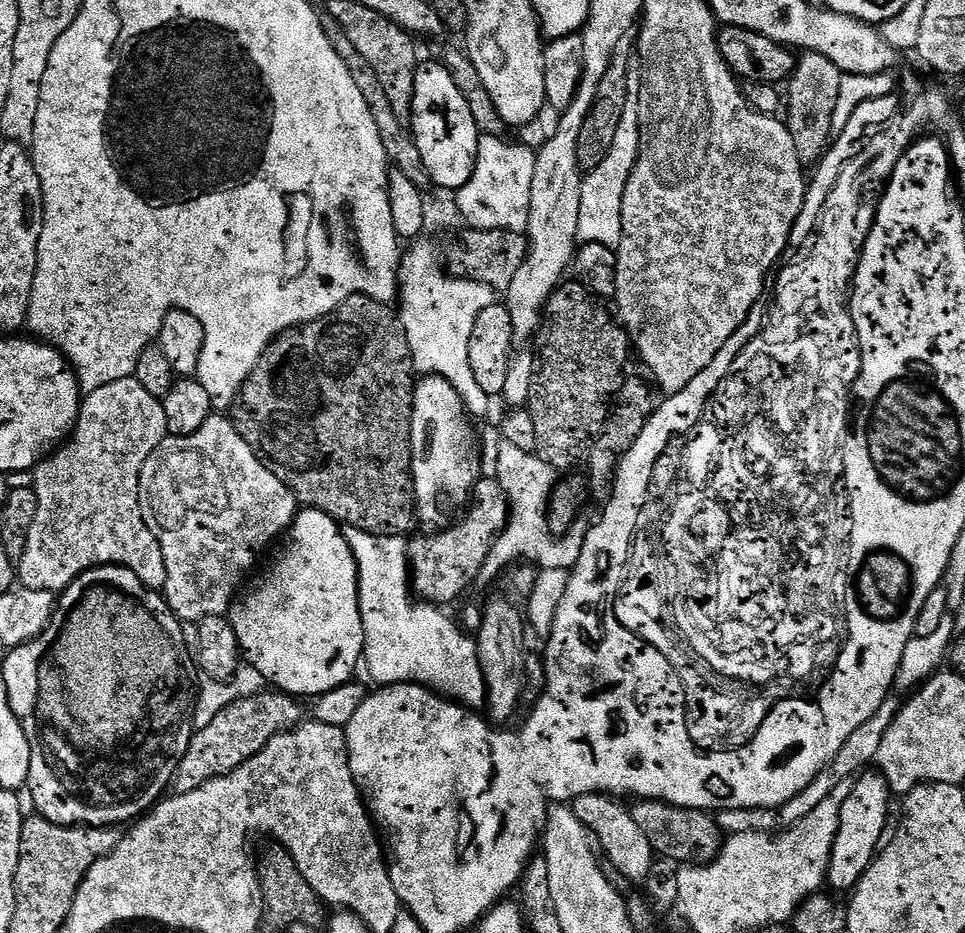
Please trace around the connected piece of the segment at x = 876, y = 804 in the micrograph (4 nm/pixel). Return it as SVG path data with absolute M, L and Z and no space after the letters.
M864 774L851 785L850 798L842 806L838 834L834 838L832 857L828 863L827 887L836 892L851 893L860 883L873 860L876 859L885 839L884 831L888 828L888 815L892 812L894 793L887 776Z

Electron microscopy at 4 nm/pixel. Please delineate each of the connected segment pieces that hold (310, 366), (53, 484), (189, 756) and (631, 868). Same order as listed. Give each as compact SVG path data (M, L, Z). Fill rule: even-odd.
M361 294L350 297L328 315L319 316L317 320L310 320L307 324L287 328L285 332L275 337L275 340L268 345L268 351L265 352L258 371L244 385L244 391L240 393L238 400L239 403L244 403L244 420L249 428L247 431L254 437L259 451L277 469L287 473L292 490L305 505L320 508L341 525L360 528L363 532L375 532L377 536L407 537L408 531L418 524L416 487L412 481L412 407L417 383L416 362L399 315L389 305L378 302L372 296Z
M123 376L118 382L110 382L101 388L93 388L83 397L82 415L76 422L76 427L70 439L59 450L40 461L35 469L36 481L34 487L38 494L38 514L34 518L34 526L30 530L30 538L26 542L26 550L23 558L18 561L18 576L27 587L46 590L53 594L59 594L70 586L70 582L88 568L97 568L100 564L123 564L129 568L135 568L140 573L145 585L160 586L168 579L168 571L164 565L164 549L158 539L157 533L144 521L146 508L140 505L140 479L144 476L144 463L148 456L155 457L161 451L162 445L170 436L170 417L165 401L147 388L135 376Z
M265 690L257 696L233 701L216 716L204 729L193 735L190 746L174 775L174 788L177 793L198 790L206 782L219 776L230 774L242 766L251 756L258 754L279 732L295 728L305 719L300 709L301 701L279 690Z
M591 792L580 796L574 801L574 811L577 816L590 830L596 832L599 840L599 847L603 855L608 855L607 863L617 868L628 880L647 881L648 875L652 873L654 863L654 849L650 838L638 826L631 811L619 804L619 799L603 792Z

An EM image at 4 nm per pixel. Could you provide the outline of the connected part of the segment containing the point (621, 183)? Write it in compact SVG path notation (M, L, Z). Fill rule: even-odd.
M631 122L618 126L614 146L602 157L602 162L583 181L582 206L578 216L578 241L580 244L605 244L616 248L624 239L624 195L628 189L629 175L642 156L640 128Z

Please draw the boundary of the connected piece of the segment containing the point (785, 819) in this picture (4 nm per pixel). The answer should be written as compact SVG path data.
M899 699L884 700L882 706L878 706L874 718L862 722L862 726L858 726L858 730L854 730L854 734L850 734L850 738L846 738L846 742L842 746L842 750L838 750L835 760L830 761L816 775L814 782L810 782L810 786L806 786L806 790L794 794L794 798L790 798L790 802L786 802L778 808L726 808L717 811L714 819L716 825L720 827L721 833L728 836L737 836L747 832L775 834L783 832L786 828L793 828L795 824L802 822L802 818L814 814L814 810L818 810L818 806L822 806L822 802L826 802L826 798L830 798L830 794L834 794L834 790L847 785L853 778L859 777L867 769L864 767L875 761L878 746L882 746L882 738L886 738L890 726L900 712L900 705Z

